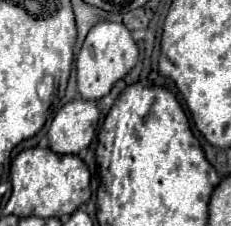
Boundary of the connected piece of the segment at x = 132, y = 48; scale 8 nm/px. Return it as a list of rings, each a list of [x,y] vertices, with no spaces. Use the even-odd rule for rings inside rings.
[[[101,21],[93,25],[83,41],[83,47],[75,63],[77,65],[77,87],[79,87],[81,97],[89,97],[93,101],[105,97],[111,91],[111,87],[135,67],[137,59],[139,59],[139,47],[135,39],[131,37],[131,31],[123,23]]]

